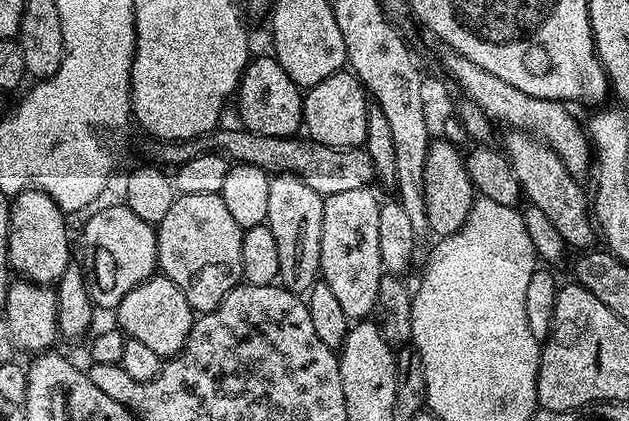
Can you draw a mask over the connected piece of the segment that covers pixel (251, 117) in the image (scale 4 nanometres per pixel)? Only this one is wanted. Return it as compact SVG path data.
M273 56L252 57L243 69L243 79L239 81L239 118L242 129L251 130L261 136L289 138L300 133L303 126L303 94L300 86L289 80L289 72Z

